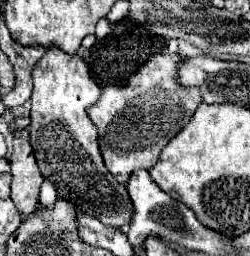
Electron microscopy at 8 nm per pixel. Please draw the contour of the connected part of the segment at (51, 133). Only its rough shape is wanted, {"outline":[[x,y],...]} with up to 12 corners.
{"outline":[[50,46],[28,130],[42,176],[112,228],[132,202],[86,114],[88,62]]}

